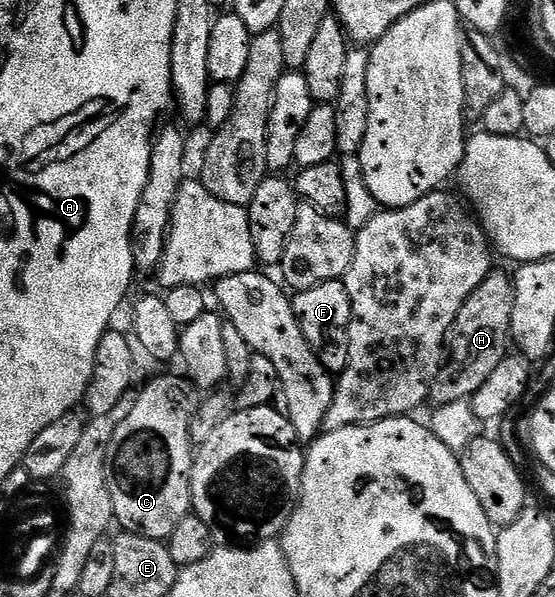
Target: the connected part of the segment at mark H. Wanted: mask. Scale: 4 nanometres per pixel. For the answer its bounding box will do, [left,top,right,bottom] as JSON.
[430,270,514,406]

